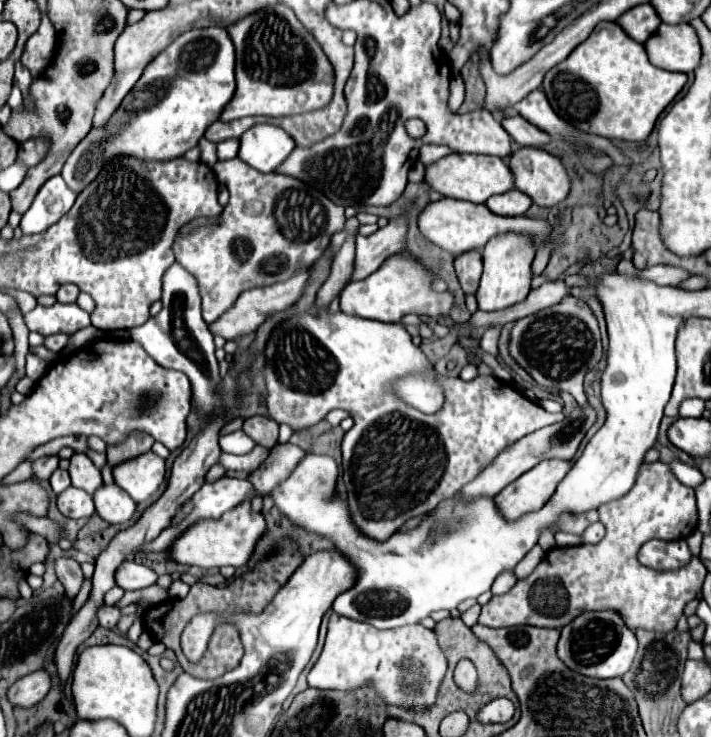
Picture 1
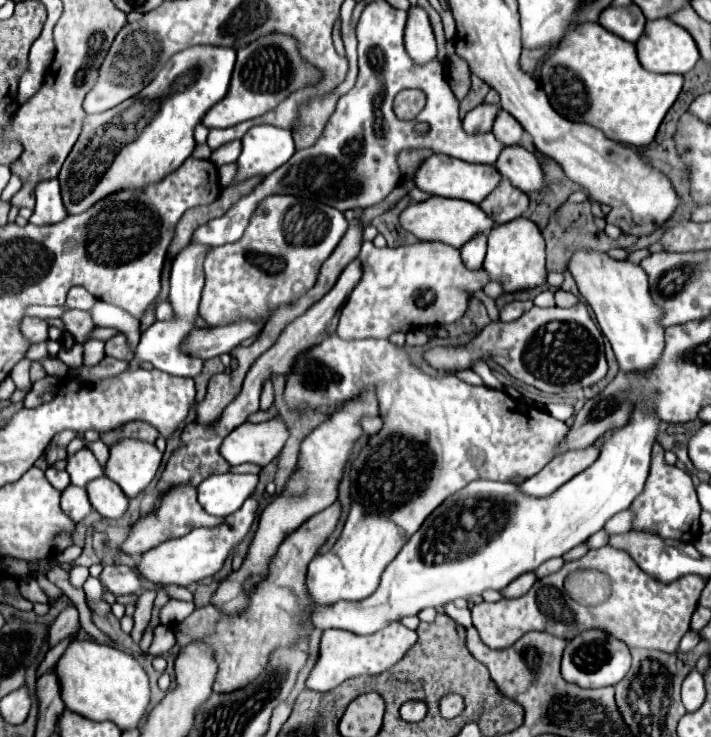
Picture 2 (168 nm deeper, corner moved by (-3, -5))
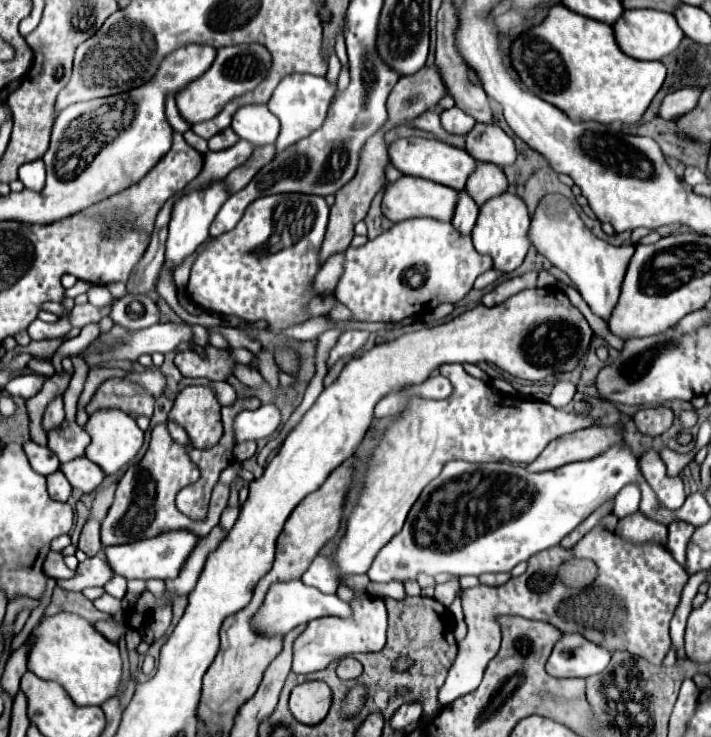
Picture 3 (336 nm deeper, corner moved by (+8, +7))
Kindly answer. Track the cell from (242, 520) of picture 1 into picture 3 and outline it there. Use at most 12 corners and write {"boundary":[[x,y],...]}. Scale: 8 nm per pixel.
{"boundary":[[191,530],[107,546],[109,566],[131,578],[173,580],[199,536]]}

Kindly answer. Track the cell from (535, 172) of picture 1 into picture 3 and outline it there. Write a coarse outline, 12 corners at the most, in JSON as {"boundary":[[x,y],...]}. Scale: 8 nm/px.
{"boundary":[[475,124],[465,150],[499,168],[517,160],[513,138],[497,124]]}

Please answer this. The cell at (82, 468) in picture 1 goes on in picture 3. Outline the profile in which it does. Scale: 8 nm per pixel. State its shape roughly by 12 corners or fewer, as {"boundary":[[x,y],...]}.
{"boundary":[[73,424],[49,432],[61,464],[85,456],[89,434]]}

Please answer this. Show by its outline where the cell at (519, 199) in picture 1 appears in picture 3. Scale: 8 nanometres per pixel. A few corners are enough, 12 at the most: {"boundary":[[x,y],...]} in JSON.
{"boundary":[[479,164],[465,192],[483,206],[507,190],[495,164]]}

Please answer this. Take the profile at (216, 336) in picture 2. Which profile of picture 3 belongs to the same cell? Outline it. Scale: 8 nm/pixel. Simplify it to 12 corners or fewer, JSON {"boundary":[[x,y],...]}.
{"boundary":[[165,322],[125,332],[113,326],[91,344],[85,362],[137,360],[193,342],[193,326]]}

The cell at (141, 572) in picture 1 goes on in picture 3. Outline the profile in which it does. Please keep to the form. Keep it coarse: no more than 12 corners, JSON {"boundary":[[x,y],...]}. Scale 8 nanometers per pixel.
{"boundary":[[87,558],[71,580],[59,580],[65,590],[105,586],[115,576],[107,560]]}

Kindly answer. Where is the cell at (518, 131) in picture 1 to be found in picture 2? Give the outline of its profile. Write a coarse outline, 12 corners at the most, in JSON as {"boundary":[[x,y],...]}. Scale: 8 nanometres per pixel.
{"boundary":[[500,110],[492,134],[504,146],[520,142],[524,130],[506,110]]}

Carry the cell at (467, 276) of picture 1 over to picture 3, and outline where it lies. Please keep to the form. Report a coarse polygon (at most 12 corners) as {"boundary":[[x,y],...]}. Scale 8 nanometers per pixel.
{"boundary":[[459,192],[457,212],[451,224],[471,236],[479,216],[467,192]]}

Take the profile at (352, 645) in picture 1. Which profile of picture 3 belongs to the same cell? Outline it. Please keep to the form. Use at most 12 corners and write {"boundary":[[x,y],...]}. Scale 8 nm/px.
{"boundary":[[357,598],[351,618],[317,618],[293,644],[293,672],[379,652],[387,608]]}

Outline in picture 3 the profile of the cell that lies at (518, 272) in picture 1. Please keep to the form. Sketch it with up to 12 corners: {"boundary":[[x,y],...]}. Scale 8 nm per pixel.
{"boundary":[[505,192],[479,210],[473,246],[499,272],[523,264],[525,202]]}

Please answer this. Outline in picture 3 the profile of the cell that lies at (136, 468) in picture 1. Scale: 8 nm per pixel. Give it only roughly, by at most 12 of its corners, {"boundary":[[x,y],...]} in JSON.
{"boundary":[[125,412],[89,416],[85,456],[105,474],[139,454],[143,430]]}

